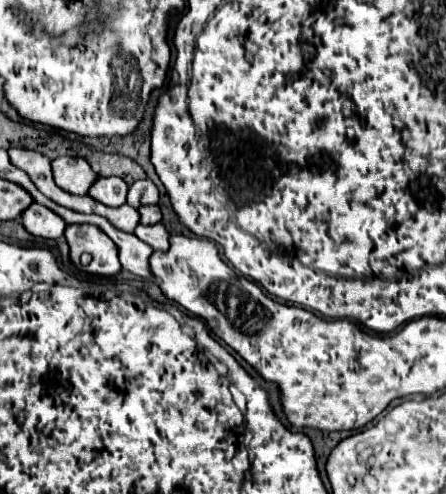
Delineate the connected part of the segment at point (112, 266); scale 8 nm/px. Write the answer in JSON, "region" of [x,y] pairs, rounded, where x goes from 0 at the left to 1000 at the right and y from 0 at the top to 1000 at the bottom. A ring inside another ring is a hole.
{"region":[[[164,453],[146,462],[146,482],[155,494],[155,522],[177,547],[217,559],[258,559],[271,547],[258,490],[249,490],[249,482],[240,482],[222,462],[204,453]],[[186,510],[209,518],[200,538],[177,534]]]}

